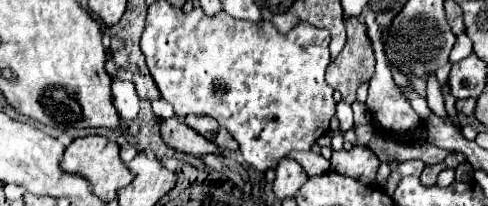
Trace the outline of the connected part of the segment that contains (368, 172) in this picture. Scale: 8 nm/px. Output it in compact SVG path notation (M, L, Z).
M352 147L350 151L334 151L332 153L332 171L340 175L348 175L360 179L362 183L374 183L380 159L368 147Z

